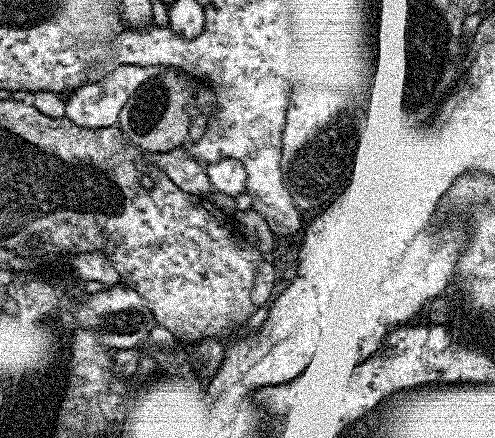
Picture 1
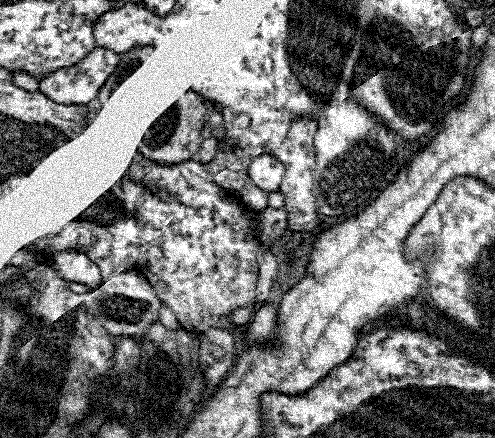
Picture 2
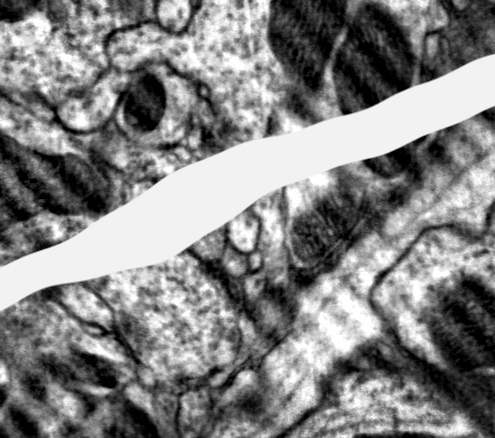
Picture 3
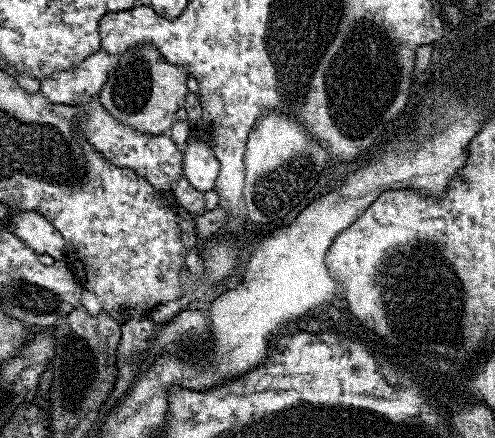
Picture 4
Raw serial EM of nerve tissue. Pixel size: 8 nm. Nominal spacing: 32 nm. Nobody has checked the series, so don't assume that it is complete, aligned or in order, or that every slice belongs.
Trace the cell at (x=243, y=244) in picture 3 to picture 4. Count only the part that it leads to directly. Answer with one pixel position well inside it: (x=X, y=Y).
(x=202, y=166)

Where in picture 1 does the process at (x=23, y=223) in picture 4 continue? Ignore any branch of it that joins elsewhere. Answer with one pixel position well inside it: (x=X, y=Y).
(x=92, y=267)

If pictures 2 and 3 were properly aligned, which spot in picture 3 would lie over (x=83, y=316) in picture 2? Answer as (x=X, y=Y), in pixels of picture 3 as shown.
(x=61, y=376)

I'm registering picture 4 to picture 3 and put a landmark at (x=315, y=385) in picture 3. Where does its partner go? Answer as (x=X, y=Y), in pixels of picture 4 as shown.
(x=263, y=342)

